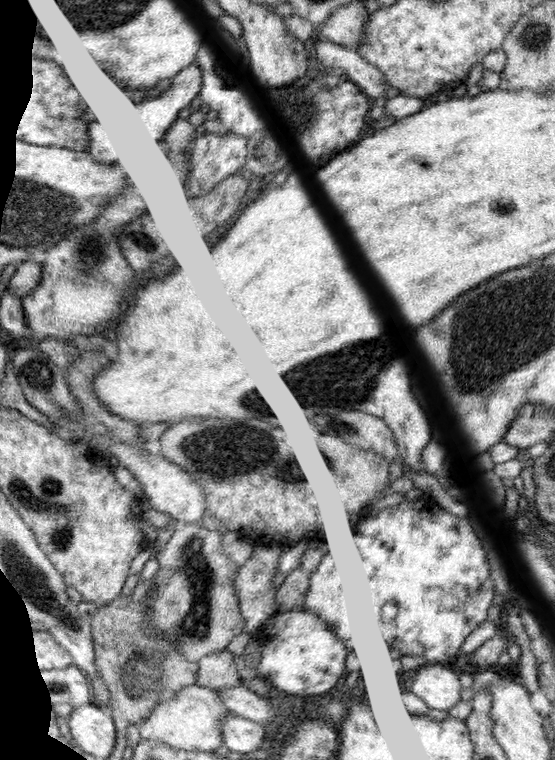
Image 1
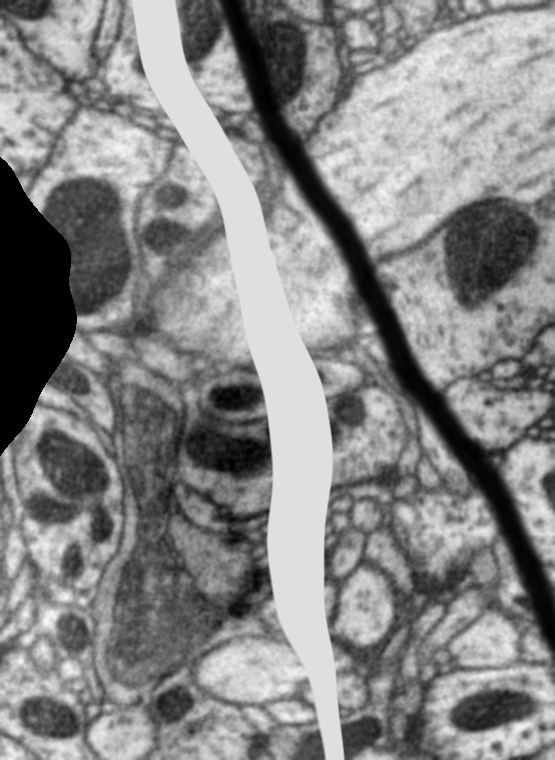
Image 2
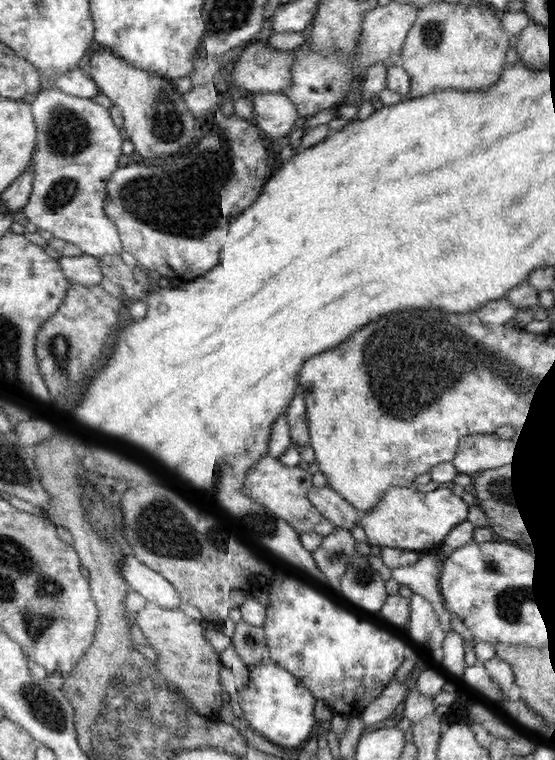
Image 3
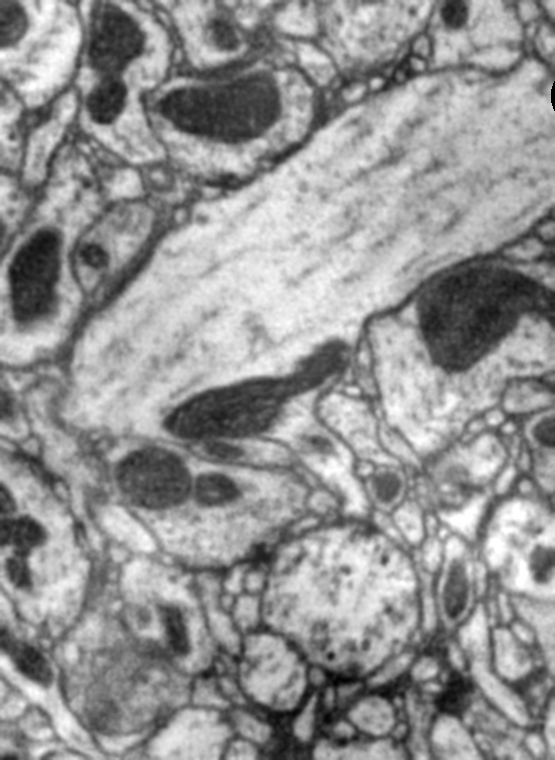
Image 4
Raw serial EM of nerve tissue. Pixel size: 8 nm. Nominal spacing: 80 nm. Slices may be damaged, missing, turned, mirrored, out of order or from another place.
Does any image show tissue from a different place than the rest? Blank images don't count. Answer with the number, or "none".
none

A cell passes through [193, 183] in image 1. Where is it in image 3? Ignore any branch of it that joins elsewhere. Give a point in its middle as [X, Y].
[85, 270]

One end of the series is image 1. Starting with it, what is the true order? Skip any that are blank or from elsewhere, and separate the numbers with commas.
1, 4, 3, 2

